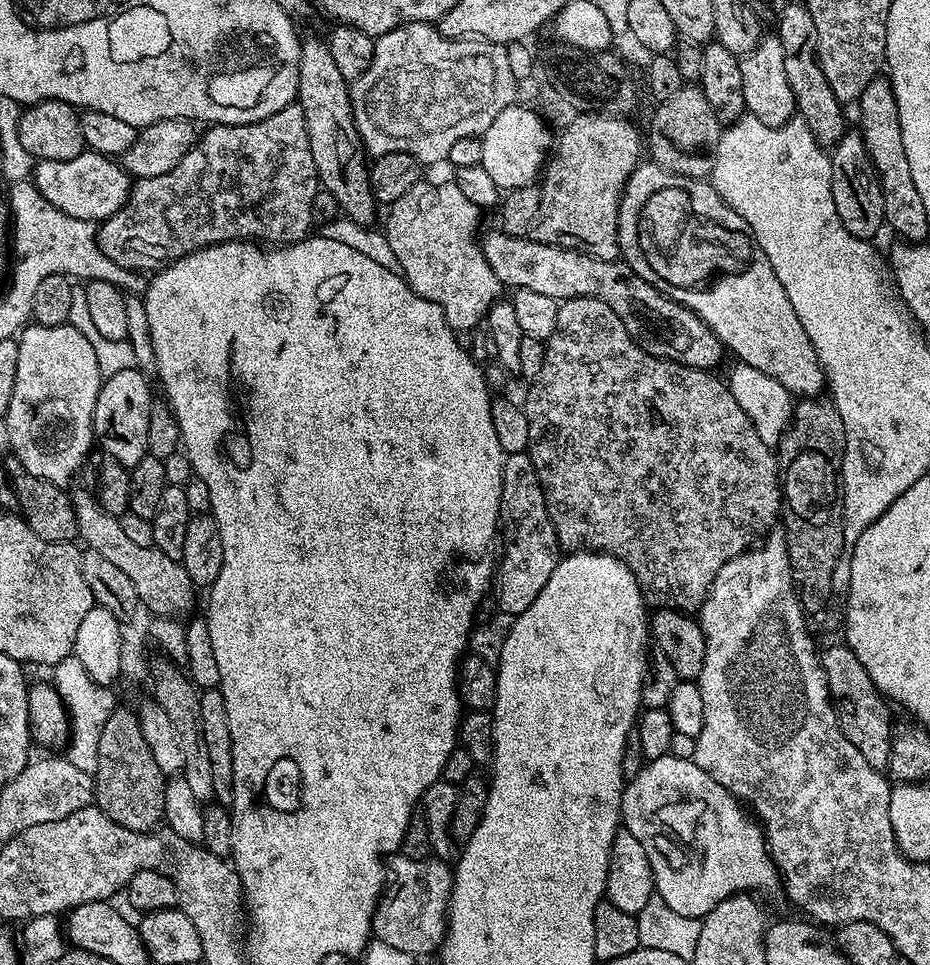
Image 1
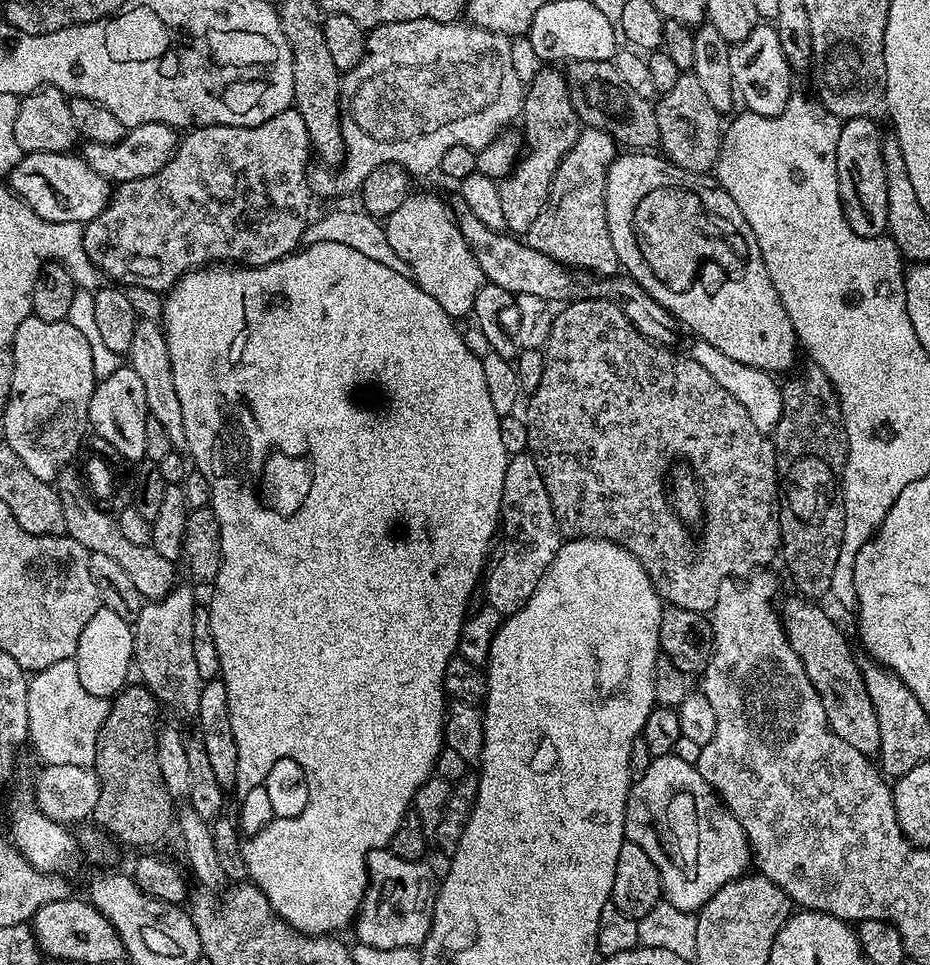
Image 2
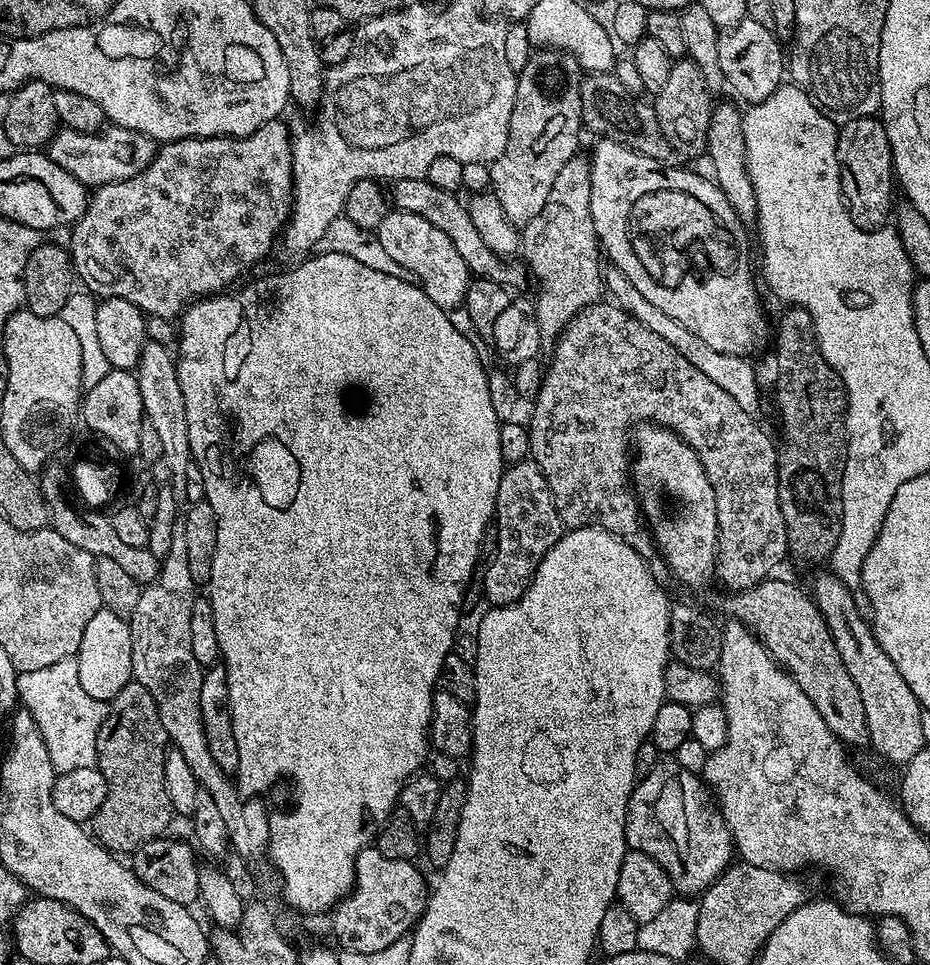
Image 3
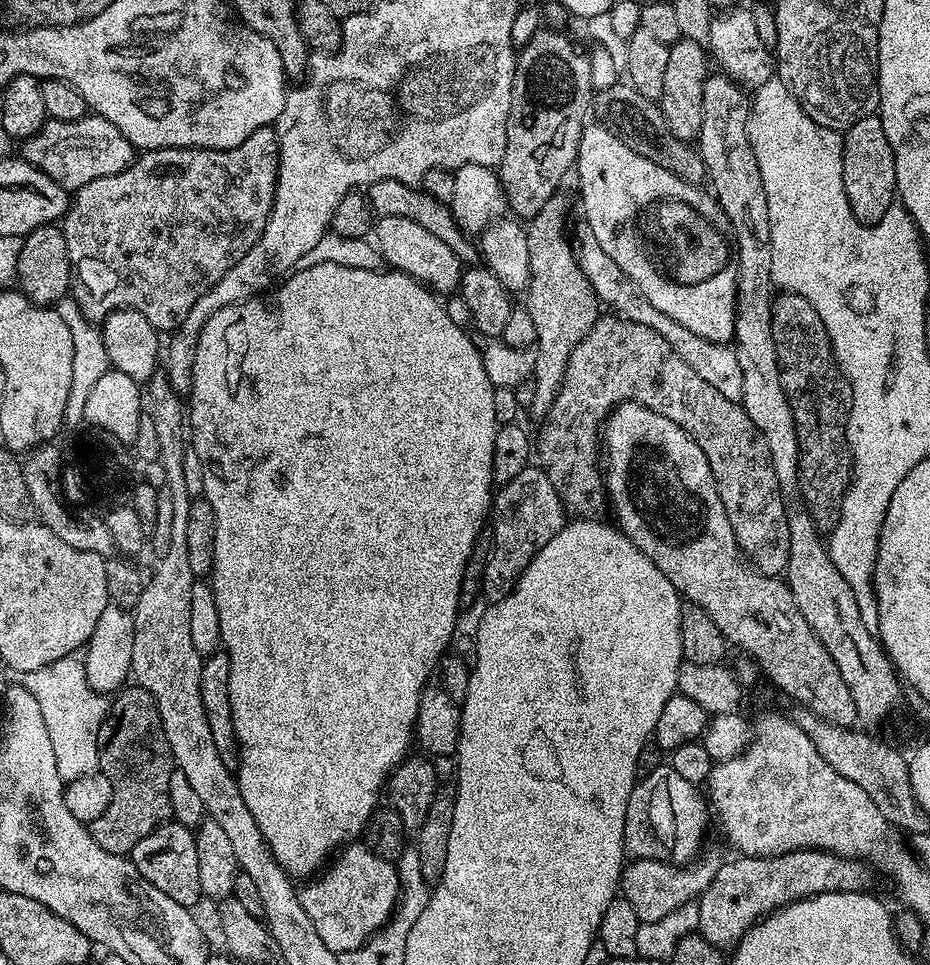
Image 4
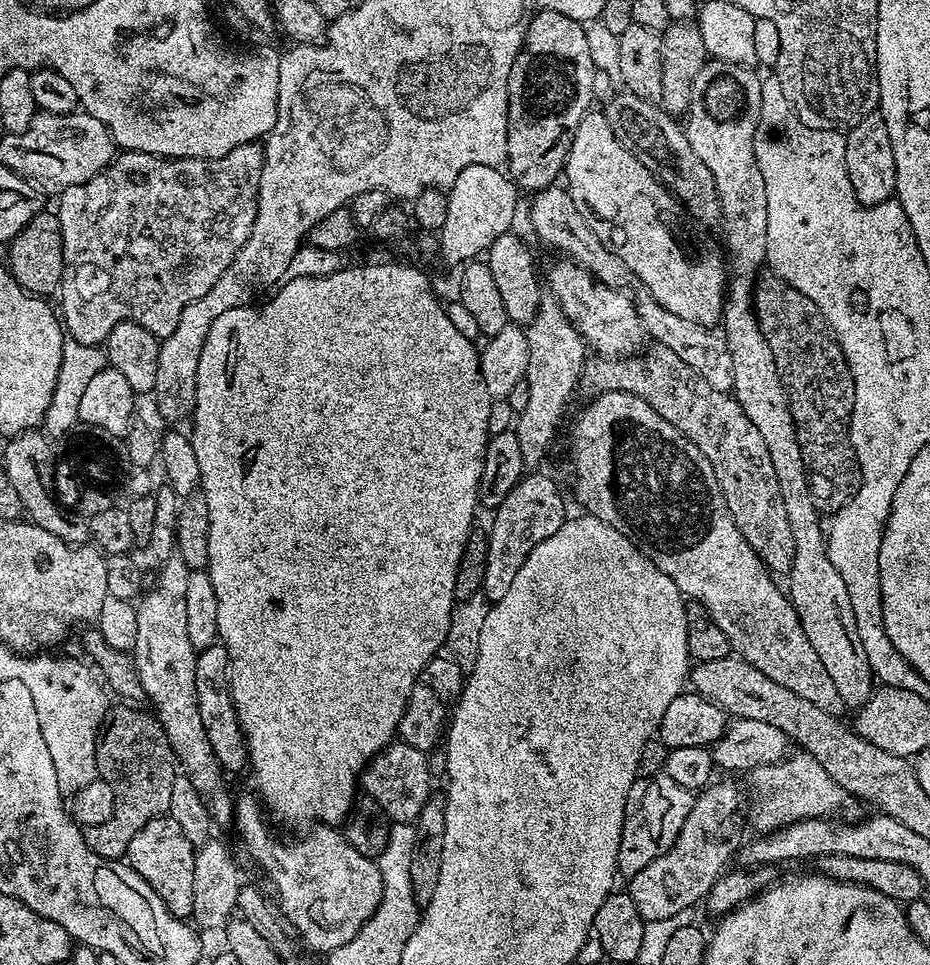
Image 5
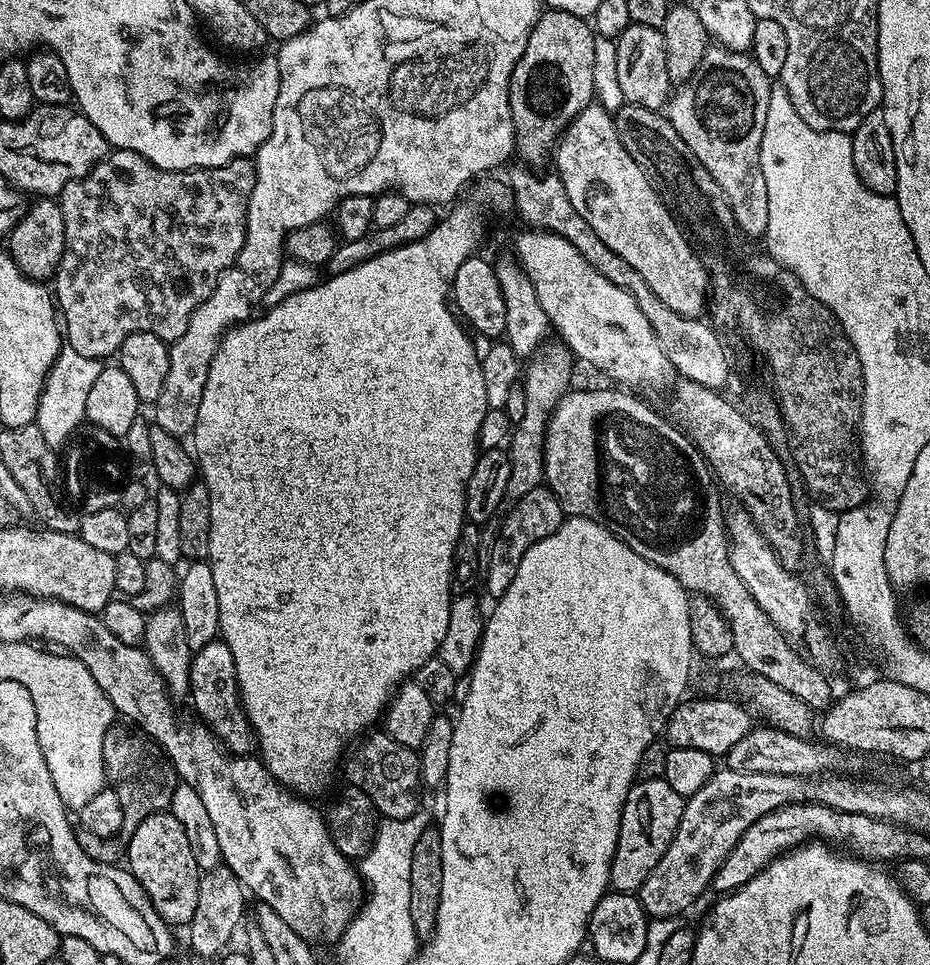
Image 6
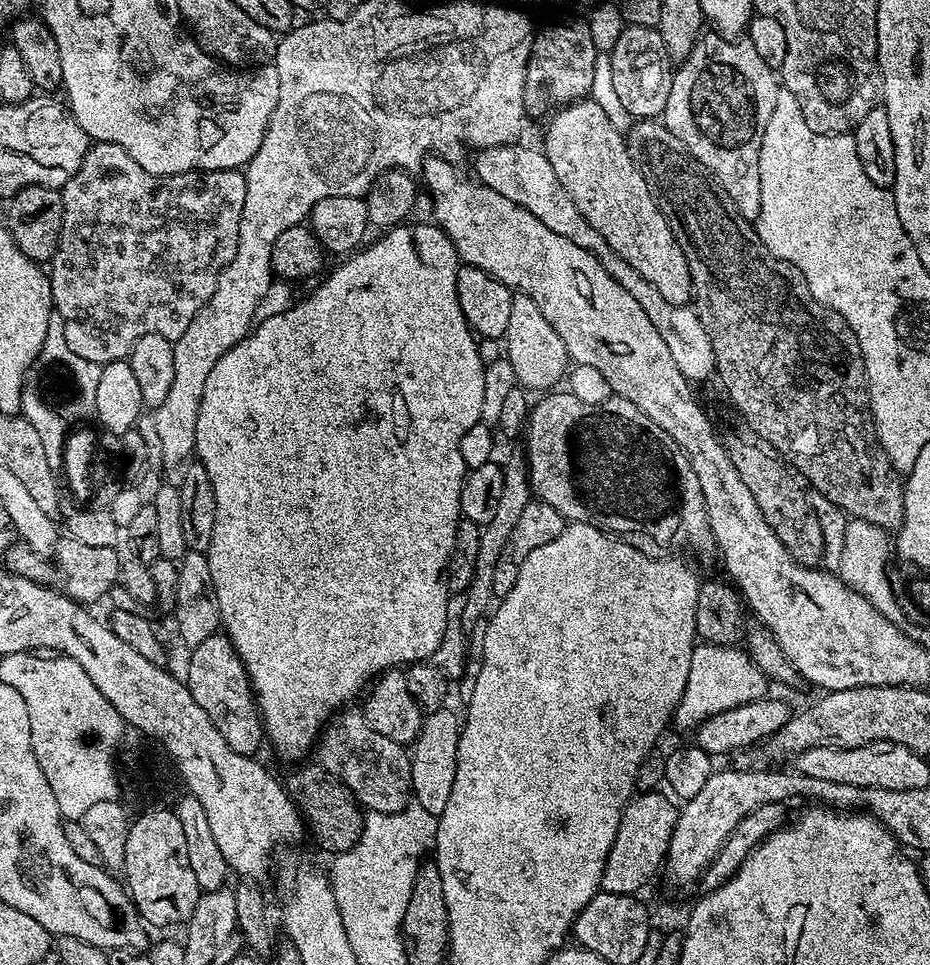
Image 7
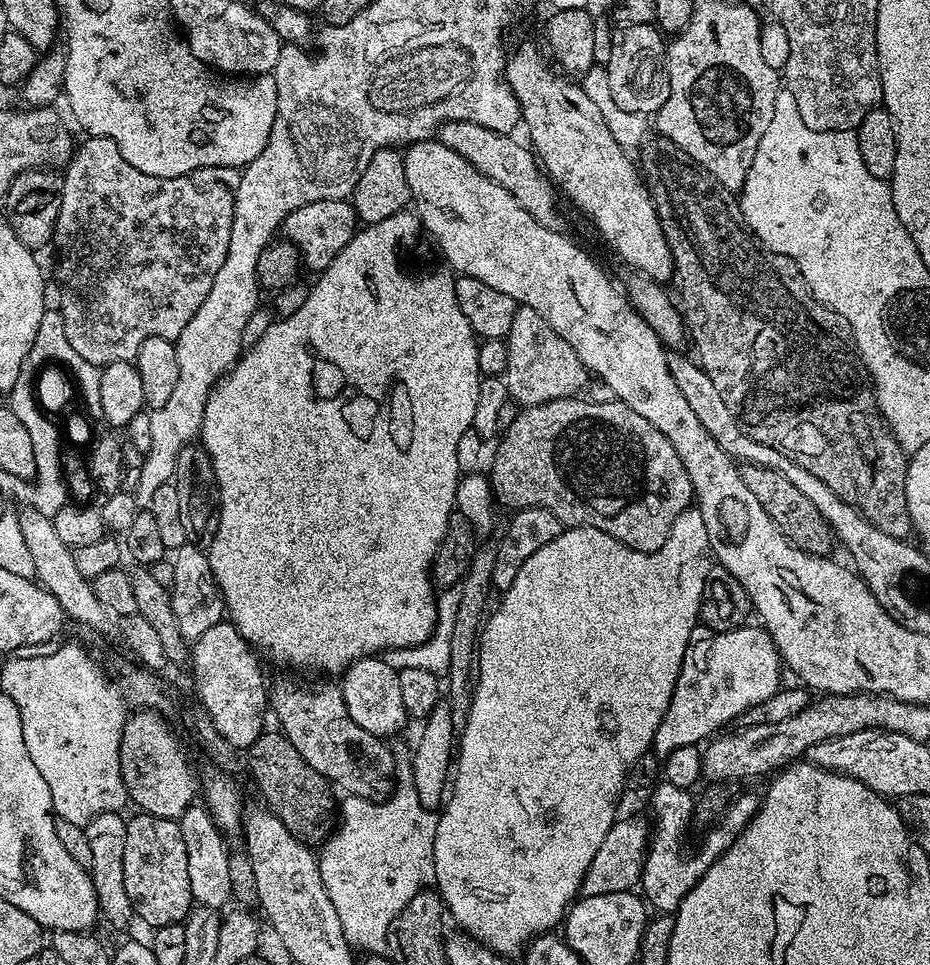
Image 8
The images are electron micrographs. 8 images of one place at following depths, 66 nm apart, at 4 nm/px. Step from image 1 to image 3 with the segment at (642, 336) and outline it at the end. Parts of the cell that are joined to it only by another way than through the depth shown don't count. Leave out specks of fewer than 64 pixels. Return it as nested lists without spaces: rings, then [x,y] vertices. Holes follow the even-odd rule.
[[[423,176],[393,180],[390,184],[391,207],[402,212],[418,214],[434,226],[438,226],[438,230],[442,230],[446,238],[454,242],[454,250],[462,254],[462,262],[466,262],[469,273],[473,277],[490,278],[494,282],[503,284],[509,290],[517,290],[516,288],[522,287],[524,283],[529,283],[530,273],[519,259],[494,254],[494,250],[490,250],[490,246],[486,246],[486,242],[478,238],[478,229],[474,226],[474,222],[470,222],[470,214],[465,201],[459,200],[460,198],[455,192],[447,192],[434,186]]]

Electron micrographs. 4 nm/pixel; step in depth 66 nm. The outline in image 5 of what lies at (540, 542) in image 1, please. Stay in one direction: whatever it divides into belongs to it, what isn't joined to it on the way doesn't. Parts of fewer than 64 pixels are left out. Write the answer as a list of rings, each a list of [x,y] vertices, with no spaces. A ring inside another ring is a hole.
[[[540,470],[525,474],[502,498],[502,502],[494,509],[492,529],[486,533],[488,542],[488,553],[484,563],[484,574],[482,577],[482,595],[494,602],[506,594],[510,582],[518,575],[518,570],[522,570],[522,562],[530,558],[530,550],[538,546],[538,542],[546,542],[554,530],[563,526],[566,513],[564,513],[564,500],[560,497],[560,488],[548,476],[543,476]]]

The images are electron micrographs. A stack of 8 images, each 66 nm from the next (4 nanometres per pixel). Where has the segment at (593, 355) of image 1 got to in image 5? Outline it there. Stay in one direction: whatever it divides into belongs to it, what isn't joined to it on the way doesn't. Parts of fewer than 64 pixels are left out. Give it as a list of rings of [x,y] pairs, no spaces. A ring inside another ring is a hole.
[[[653,343],[651,347],[652,349],[648,353],[645,351],[643,354],[633,355],[631,358],[596,358],[593,364],[591,361],[583,369],[583,379],[586,384],[588,380],[589,386],[593,388],[593,393],[596,394],[602,392],[629,392],[635,396],[640,396],[655,412],[662,414],[662,418],[666,418],[666,422],[670,422],[670,426],[674,426],[686,438],[690,438],[690,442],[694,442],[698,446],[698,450],[702,450],[702,454],[706,454],[706,458],[714,470],[714,478],[722,490],[722,498],[726,498],[726,506],[730,510],[738,530],[742,530],[742,538],[746,538],[746,542],[755,550],[756,557],[760,560],[761,565],[769,573],[777,574],[776,572],[780,572],[780,574],[786,574],[790,570],[790,566],[794,566],[794,534],[790,534],[790,522],[786,518],[786,502],[782,502],[782,490],[778,490],[778,474],[774,474],[774,465],[770,462],[770,453],[766,450],[766,442],[762,438],[762,434],[758,434],[758,430],[754,427],[754,422],[750,422],[750,418],[746,418],[746,414],[742,410],[742,406],[738,406],[735,396],[727,392],[714,390],[714,386],[710,386],[710,382],[706,382],[706,378],[694,374],[694,370],[690,370],[690,366],[686,366],[686,362],[682,362],[682,358],[678,358],[678,354],[674,354],[674,350],[666,350],[666,346],[657,343]]]

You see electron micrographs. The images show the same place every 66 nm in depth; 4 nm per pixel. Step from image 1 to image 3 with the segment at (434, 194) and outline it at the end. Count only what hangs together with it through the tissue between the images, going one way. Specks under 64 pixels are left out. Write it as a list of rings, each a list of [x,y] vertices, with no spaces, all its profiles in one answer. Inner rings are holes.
[[[390,210],[386,218],[382,218],[375,233],[390,257],[415,276],[430,302],[445,310],[453,310],[452,308],[458,307],[459,304],[461,307],[465,303],[470,283],[468,267],[466,262],[462,262],[462,254],[454,250],[454,242],[450,242],[450,238],[446,238],[446,234],[438,230],[438,226],[418,214]]]

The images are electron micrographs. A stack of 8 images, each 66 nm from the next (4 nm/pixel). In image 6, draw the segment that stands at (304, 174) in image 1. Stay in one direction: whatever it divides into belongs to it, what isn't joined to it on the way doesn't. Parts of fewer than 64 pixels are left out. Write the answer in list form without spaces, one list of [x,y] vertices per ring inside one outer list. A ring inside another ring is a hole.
[[[112,150],[81,180],[67,184],[58,197],[62,222],[66,222],[66,259],[54,280],[54,299],[57,305],[62,306],[62,332],[66,337],[67,347],[78,350],[78,354],[86,358],[103,361],[104,356],[115,357],[122,342],[126,342],[126,338],[130,338],[130,334],[135,332],[149,332],[169,342],[182,338],[194,310],[203,300],[210,298],[214,286],[220,281],[220,275],[232,267],[242,250],[246,234],[246,214],[255,177],[256,165],[248,158],[232,160],[217,168],[191,168],[185,172],[171,172],[155,168],[146,158],[130,150]]]

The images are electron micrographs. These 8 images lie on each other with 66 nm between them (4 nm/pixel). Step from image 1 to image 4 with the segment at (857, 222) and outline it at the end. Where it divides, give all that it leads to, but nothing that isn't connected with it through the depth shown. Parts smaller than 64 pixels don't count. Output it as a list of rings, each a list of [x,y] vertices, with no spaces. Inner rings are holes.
[[[879,115],[863,116],[854,122],[843,133],[844,153],[842,154],[842,182],[844,193],[850,202],[850,210],[861,224],[876,225],[890,210],[897,199],[896,171],[894,170],[894,154],[890,150],[890,142],[886,138],[886,130],[882,130]]]

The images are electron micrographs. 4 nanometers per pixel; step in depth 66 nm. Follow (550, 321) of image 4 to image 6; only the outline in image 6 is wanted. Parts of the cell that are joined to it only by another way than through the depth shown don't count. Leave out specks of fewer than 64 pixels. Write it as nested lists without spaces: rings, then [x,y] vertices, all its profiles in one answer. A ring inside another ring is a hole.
[[[563,342],[555,343],[549,343],[531,361],[533,364],[529,368],[527,365],[522,372],[522,383],[526,390],[526,410],[522,418],[515,421],[513,428],[516,429],[512,432],[512,441],[506,444],[506,451],[510,458],[510,483],[506,486],[504,499],[508,502],[520,500],[522,494],[530,494],[530,490],[541,487],[544,479],[544,439],[548,433],[548,423],[556,403],[573,387],[572,352]]]

